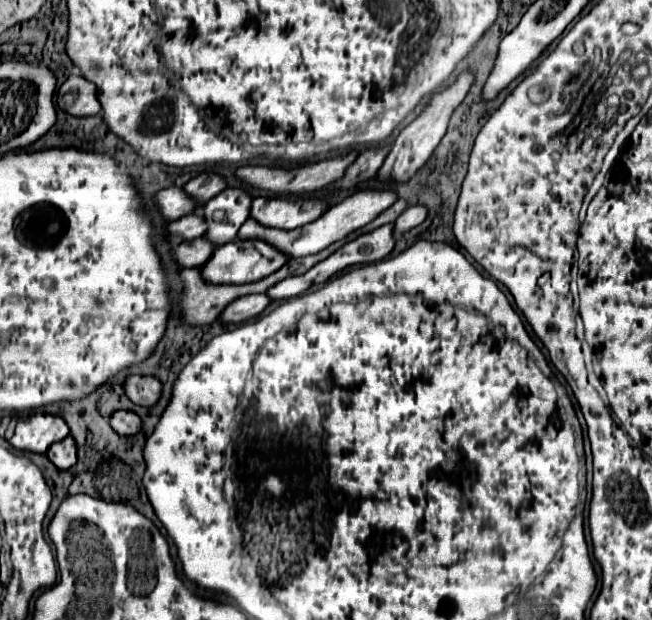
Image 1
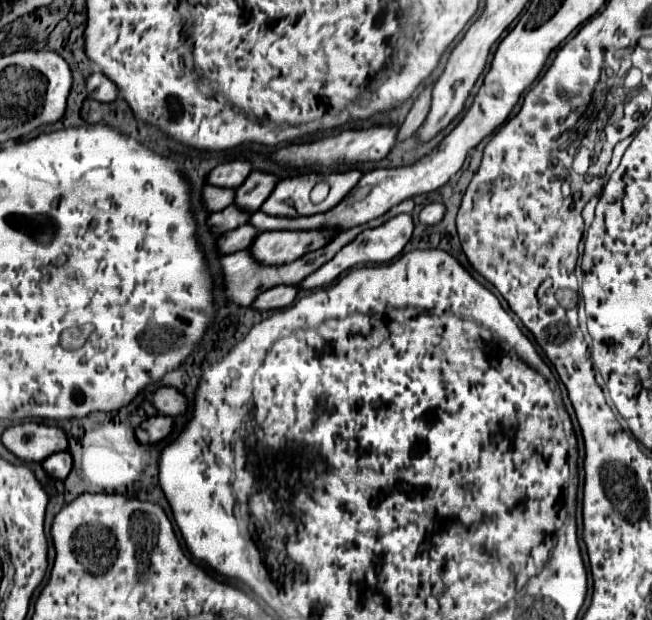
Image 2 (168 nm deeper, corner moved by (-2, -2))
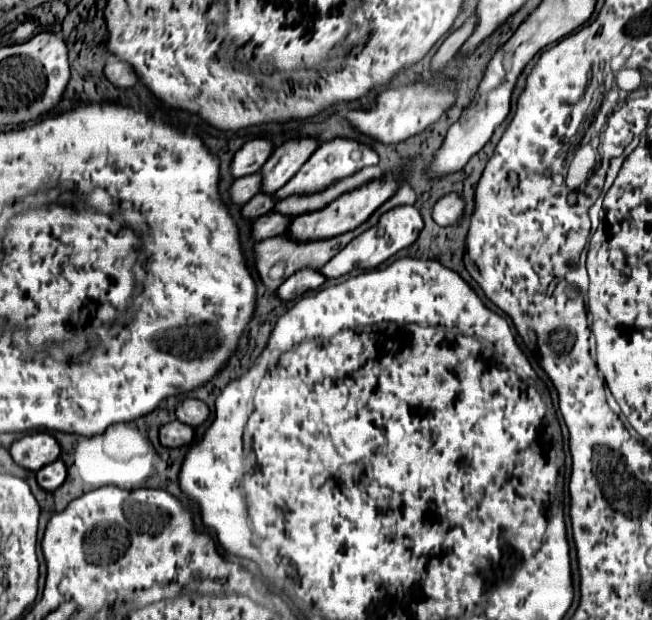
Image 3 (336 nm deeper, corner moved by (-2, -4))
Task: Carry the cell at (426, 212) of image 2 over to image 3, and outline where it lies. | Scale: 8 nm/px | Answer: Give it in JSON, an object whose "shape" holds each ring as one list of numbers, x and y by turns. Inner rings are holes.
{"shape":[[447,193,445,197,441,197,435,207,433,207,433,219,437,225,441,227,449,227,449,225,457,225,463,217,465,211,465,201,461,195,457,193]]}

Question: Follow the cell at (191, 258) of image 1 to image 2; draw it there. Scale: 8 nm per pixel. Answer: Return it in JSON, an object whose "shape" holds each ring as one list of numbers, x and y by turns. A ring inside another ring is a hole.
{"shape":[[249,223,247,225,241,225,233,231,227,231,225,235,219,235,217,237,217,251,221,255,231,255,235,251,241,251,241,249,247,249,251,245,251,241,255,239,255,227,251,227]]}

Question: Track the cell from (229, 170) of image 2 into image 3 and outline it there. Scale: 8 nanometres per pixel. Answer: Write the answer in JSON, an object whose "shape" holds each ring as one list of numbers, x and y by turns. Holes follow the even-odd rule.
{"shape":[[257,137,247,141,233,157,231,163,233,177,245,177,259,171,271,153,273,153,273,143,267,137]]}

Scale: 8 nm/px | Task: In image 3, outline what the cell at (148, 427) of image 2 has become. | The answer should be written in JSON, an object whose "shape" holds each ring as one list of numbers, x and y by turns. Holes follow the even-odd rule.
{"shape":[[181,421,167,423,159,431,161,445,165,445,165,447,183,447,183,445,189,445,193,441,193,435,195,435,195,429,185,425,185,423,181,423]]}

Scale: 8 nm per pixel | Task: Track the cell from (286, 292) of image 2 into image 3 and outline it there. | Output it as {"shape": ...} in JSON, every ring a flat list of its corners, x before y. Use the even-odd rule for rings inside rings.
{"shape":[[303,269,299,273,293,273,277,291,277,295,285,301,291,301,311,289,319,289,327,279,323,277,321,271,313,271,313,269]]}

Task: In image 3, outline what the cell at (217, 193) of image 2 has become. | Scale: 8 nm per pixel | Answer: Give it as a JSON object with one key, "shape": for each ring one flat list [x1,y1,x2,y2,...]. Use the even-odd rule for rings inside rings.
{"shape":[[253,173,249,177,239,177,231,187,231,199,237,205,245,205,251,197,261,191,261,173]]}

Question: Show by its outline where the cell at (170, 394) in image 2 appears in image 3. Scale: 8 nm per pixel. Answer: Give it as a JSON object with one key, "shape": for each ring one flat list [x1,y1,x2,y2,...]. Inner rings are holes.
{"shape":[[185,399,177,407,177,419,185,425,199,427,201,423,207,421,207,417,209,417,209,407,199,399]]}

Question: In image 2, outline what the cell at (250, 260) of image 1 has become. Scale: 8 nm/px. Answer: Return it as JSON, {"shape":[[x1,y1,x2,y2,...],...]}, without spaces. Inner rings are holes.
{"shape":[[263,231,249,251,257,263,283,265,311,253,331,241,333,231]]}

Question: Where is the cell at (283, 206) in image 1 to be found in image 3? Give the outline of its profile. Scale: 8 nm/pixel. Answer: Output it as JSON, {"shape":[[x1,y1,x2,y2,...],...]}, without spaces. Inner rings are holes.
{"shape":[[335,137,335,139,331,139,331,141,325,141,325,143,309,157,309,161,297,171,297,175,295,175,287,185,283,185,283,187,275,193,275,197,277,197,277,199,285,199,285,197,295,195,295,193,299,193,299,195,303,195,303,193,317,193,317,191,323,191,325,187,329,187,333,181,343,179,343,177,347,177,347,175,359,171,361,167,377,165,377,163,379,163,379,157,377,157,377,153,375,153,371,147,367,147,367,145,363,145,363,143,355,141,355,139]]}

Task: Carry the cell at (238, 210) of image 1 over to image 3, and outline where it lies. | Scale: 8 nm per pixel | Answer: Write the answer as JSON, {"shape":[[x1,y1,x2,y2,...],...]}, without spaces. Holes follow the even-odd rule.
{"shape":[[315,137,287,139,281,147,273,151,273,155,263,165,261,169,263,189,261,191,263,193,279,191,301,169,301,165,313,155,317,147,319,147,319,141]]}

